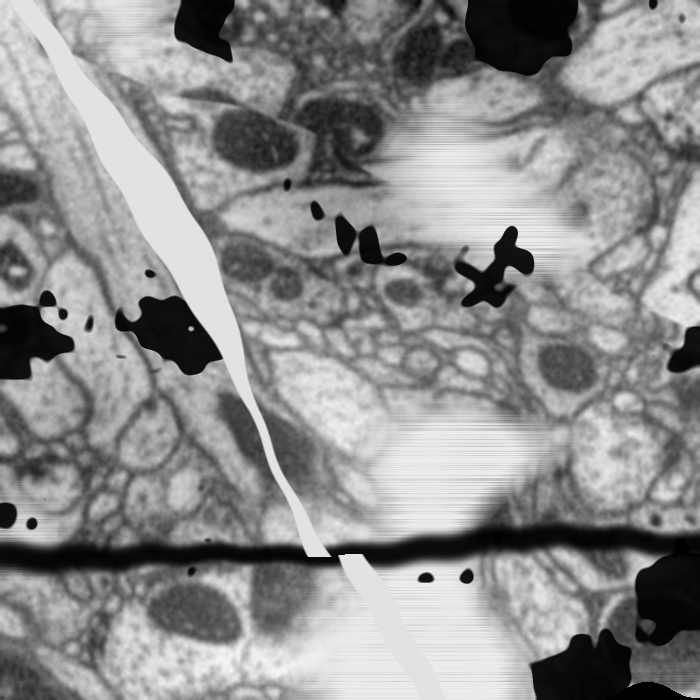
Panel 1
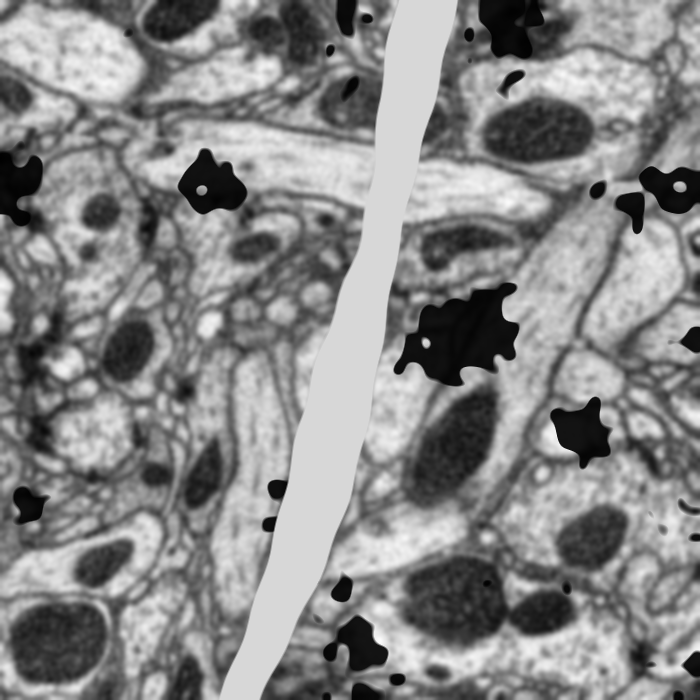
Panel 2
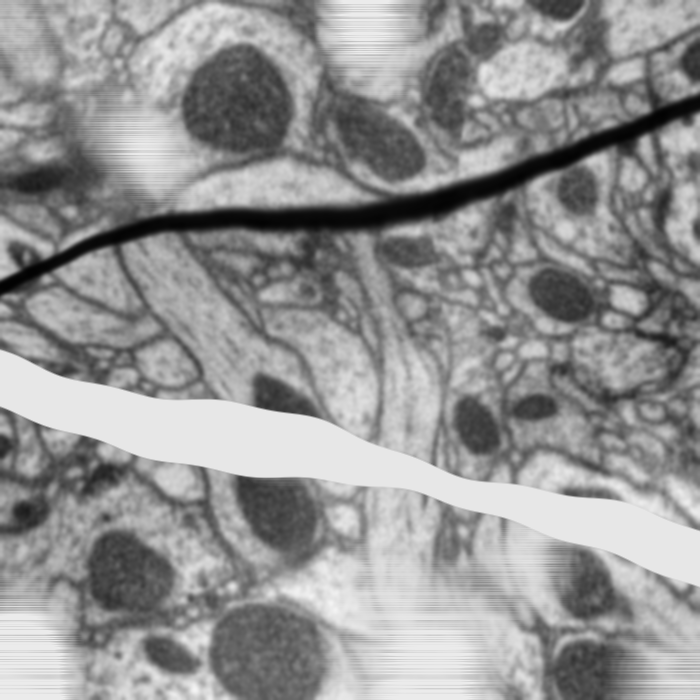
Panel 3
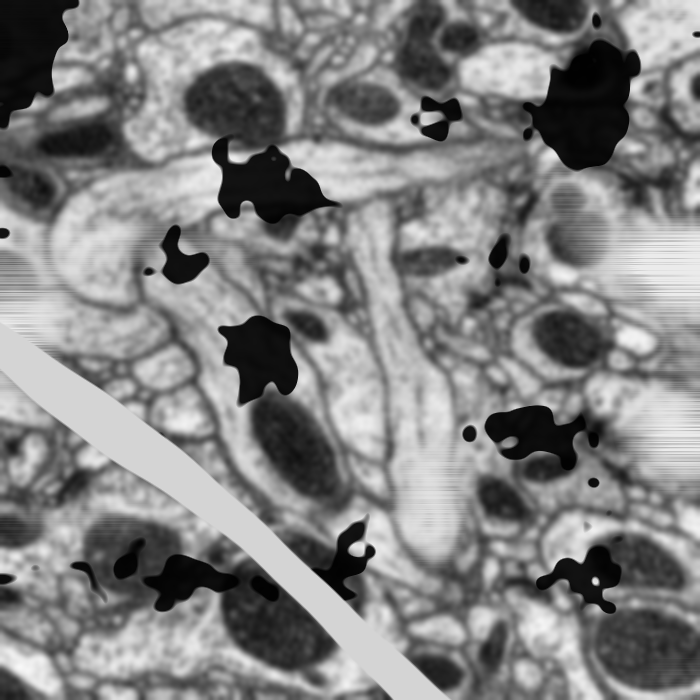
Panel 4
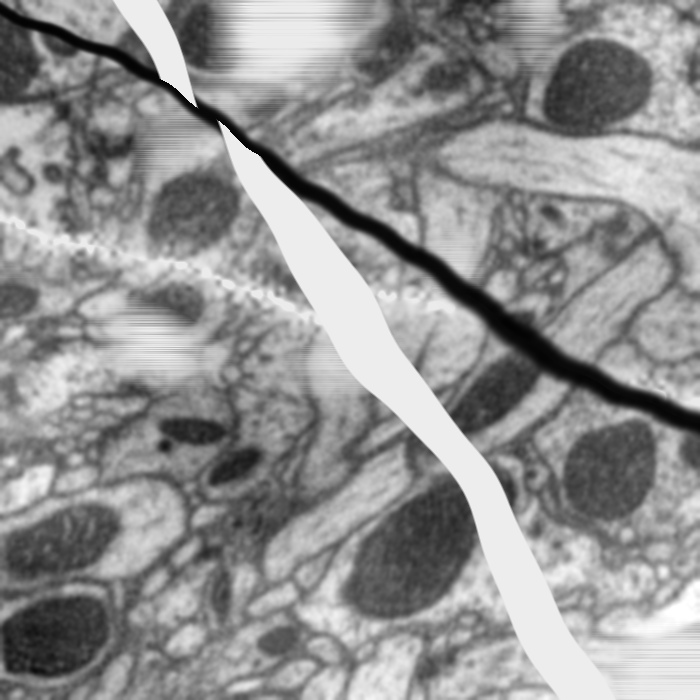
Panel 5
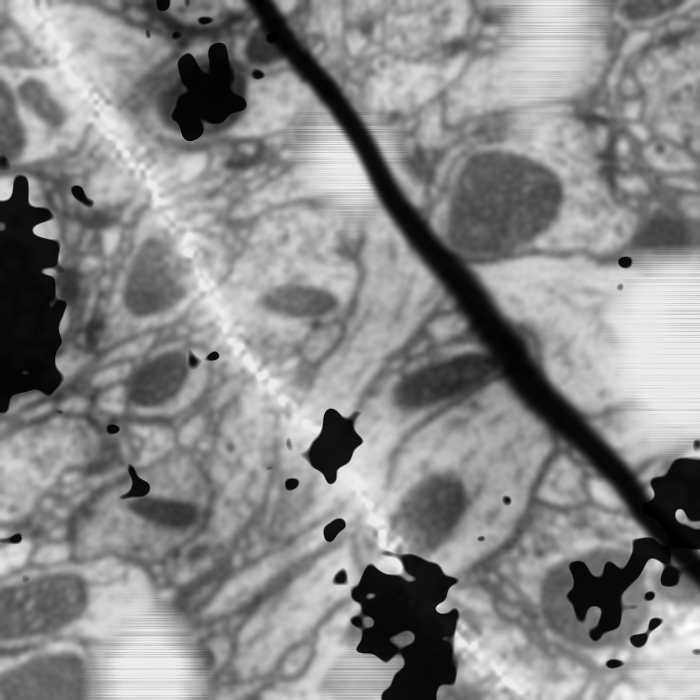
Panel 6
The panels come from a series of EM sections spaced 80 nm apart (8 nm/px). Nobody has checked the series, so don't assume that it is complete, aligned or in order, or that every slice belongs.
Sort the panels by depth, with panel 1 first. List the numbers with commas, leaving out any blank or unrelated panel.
1, 2, 3, 4, 5, 6

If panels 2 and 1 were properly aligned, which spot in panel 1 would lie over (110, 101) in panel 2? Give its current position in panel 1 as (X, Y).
(614, 92)

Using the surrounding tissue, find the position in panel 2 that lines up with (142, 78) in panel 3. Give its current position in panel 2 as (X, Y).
(641, 97)

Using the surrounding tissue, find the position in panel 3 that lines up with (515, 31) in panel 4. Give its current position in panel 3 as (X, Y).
(530, 23)

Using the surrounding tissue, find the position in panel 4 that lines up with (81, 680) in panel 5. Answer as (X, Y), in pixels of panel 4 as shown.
(618, 694)

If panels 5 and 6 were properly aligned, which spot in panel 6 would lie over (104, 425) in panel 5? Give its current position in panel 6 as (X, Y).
(84, 502)

